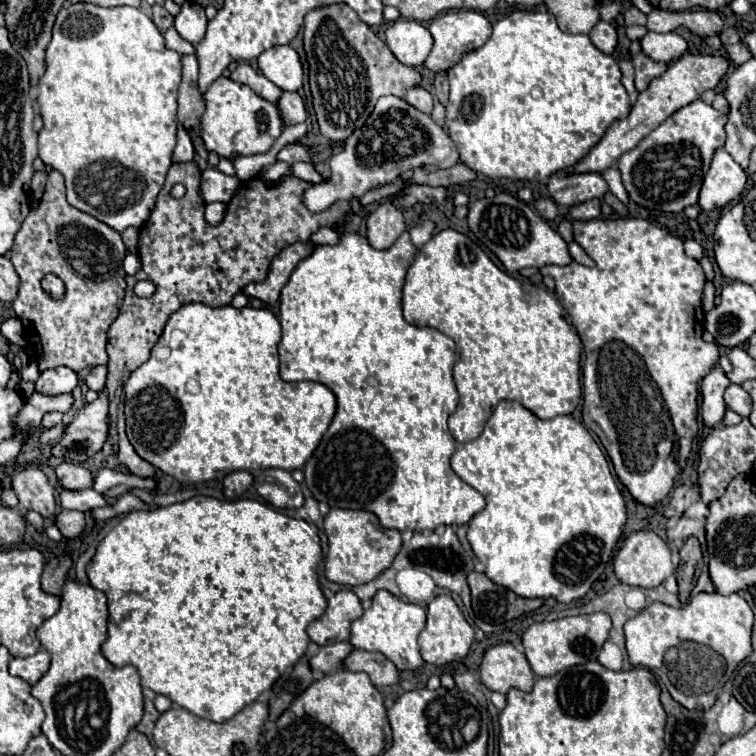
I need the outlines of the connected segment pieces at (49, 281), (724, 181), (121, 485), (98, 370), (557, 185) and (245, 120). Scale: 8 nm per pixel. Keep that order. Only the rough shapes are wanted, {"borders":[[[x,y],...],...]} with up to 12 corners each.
{"borders":[[[58,276],[42,280],[44,290],[52,298],[64,296],[64,284]],[[724,148],[712,156],[698,204],[708,212],[740,198],[746,172]],[[102,468],[94,476],[96,492],[118,498],[132,488],[154,488],[154,480]],[[94,366],[86,376],[90,390],[106,386],[106,366]],[[554,174],[548,192],[560,206],[602,198],[600,174]],[[216,78],[204,92],[206,150],[234,160],[270,150],[276,104]]]}

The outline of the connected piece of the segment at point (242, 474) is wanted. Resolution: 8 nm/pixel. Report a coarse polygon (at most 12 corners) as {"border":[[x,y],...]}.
{"border":[[246,470],[224,478],[224,496],[240,498],[252,486]]}

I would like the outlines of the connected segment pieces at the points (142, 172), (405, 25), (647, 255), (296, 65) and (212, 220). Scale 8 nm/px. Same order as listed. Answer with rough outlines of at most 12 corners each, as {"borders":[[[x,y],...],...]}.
{"borders":[[[140,8],[58,12],[42,162],[74,208],[148,220],[180,54]],[[414,20],[386,30],[392,54],[406,66],[422,66],[432,34]],[[642,218],[544,266],[584,344],[584,426],[644,506],[698,432],[706,276]],[[290,46],[258,56],[258,70],[280,90],[298,92],[302,64]],[[222,202],[206,204],[208,224],[218,224],[226,206]]]}

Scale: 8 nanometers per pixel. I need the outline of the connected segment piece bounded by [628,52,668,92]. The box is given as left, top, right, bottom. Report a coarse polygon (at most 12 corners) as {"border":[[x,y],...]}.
{"border":[[644,52],[628,58],[636,70],[636,90],[648,84],[666,72],[666,62],[656,62]]}

